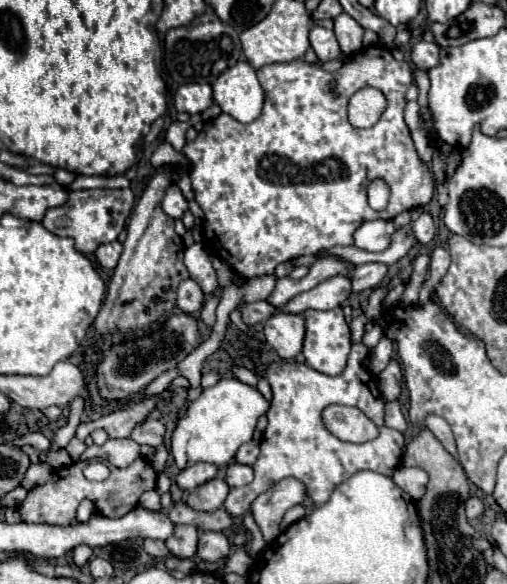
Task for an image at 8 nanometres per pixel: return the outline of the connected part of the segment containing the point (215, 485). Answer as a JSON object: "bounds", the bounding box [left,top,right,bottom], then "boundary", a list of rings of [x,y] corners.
{"bounds":[186,479,230,511],"boundary":[[[210,479],[188,493],[186,503],[196,511],[216,511],[222,507],[230,487],[224,479]]]}

